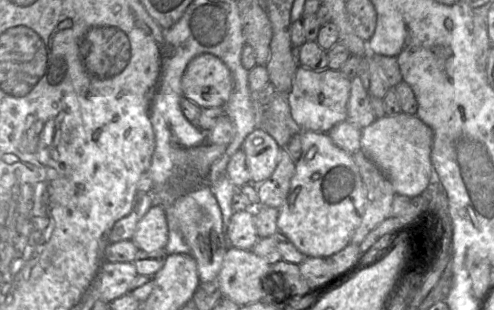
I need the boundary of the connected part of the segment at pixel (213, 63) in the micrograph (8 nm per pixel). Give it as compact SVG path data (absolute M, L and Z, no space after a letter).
M202 53L187 65L182 76L183 95L200 108L224 107L234 79L230 69L217 56Z

